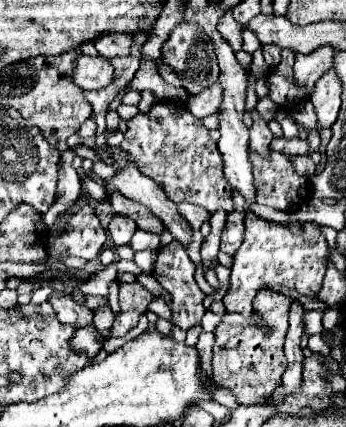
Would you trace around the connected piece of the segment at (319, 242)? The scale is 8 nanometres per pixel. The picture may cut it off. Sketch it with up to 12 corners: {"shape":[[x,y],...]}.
{"shape":[[252,212],[234,256],[226,312],[249,317],[280,284],[310,298],[326,274],[326,238],[294,236]]}

